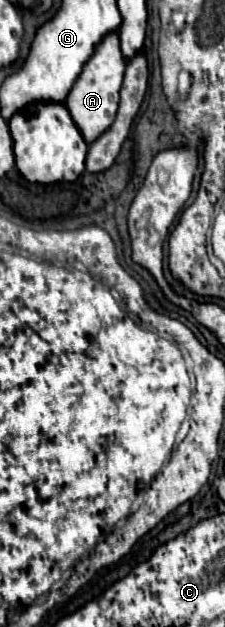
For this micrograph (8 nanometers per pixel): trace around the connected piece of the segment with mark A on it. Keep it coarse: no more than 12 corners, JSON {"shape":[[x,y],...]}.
{"shape":[[104,35],[64,101],[86,143],[118,109],[126,59]]}

